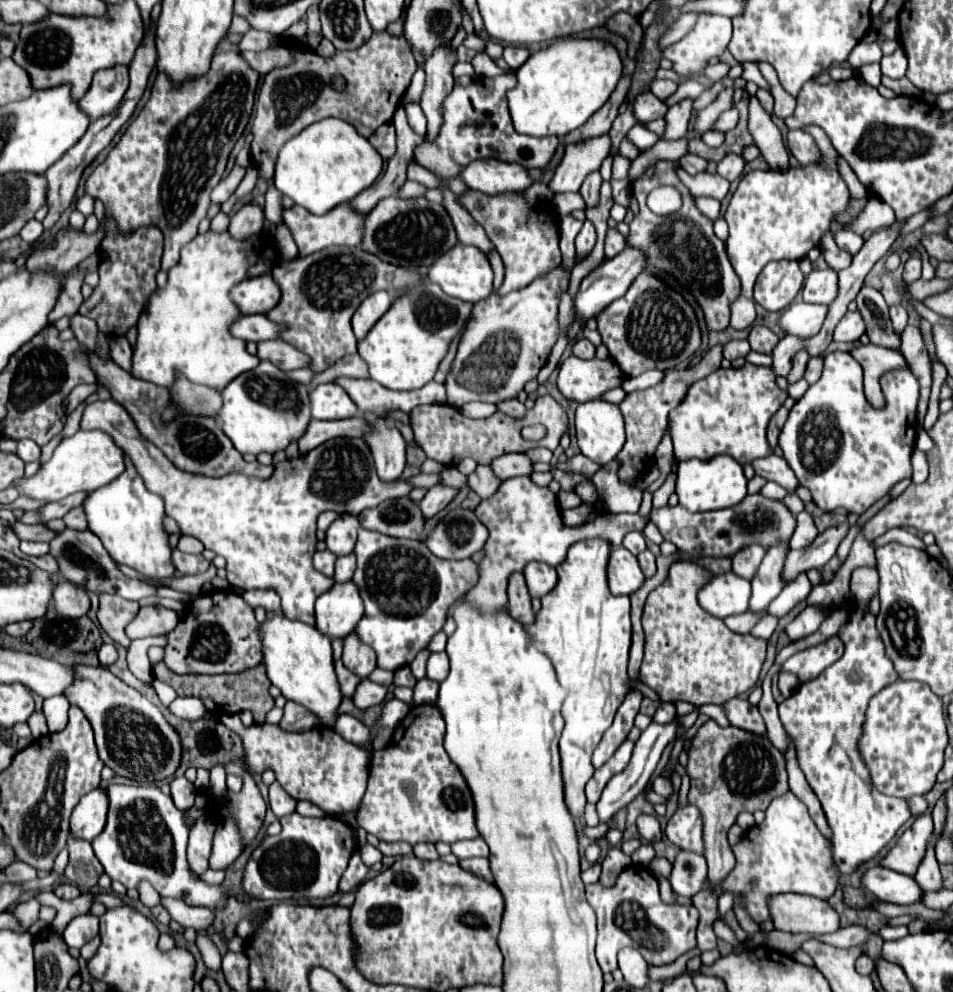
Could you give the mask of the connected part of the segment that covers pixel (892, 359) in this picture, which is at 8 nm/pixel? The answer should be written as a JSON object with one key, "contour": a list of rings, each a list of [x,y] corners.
{"contour":[[[867,344],[867,346],[855,348],[851,352],[851,356],[855,356],[855,360],[863,364],[863,370],[865,370],[865,398],[869,400],[871,406],[885,408],[885,396],[883,396],[879,380],[887,372],[907,366],[905,360],[903,360],[903,354],[899,350],[893,350],[893,348]]]}

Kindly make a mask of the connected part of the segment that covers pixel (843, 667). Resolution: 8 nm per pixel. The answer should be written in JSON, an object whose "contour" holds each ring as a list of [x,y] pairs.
{"contour":[[[855,604],[849,610],[837,638],[845,644],[843,656],[815,680],[801,684],[793,696],[783,700],[779,704],[779,716],[785,732],[795,740],[799,766],[833,830],[833,862],[841,874],[853,874],[863,862],[873,860],[883,850],[895,832],[911,818],[911,808],[907,800],[883,796],[873,788],[857,750],[865,708],[871,696],[899,678],[867,604]]]}

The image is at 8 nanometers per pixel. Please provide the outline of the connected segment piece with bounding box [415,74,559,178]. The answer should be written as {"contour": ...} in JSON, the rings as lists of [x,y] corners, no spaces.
{"contour":[[[503,74],[495,78],[475,78],[469,86],[455,86],[453,92],[445,98],[445,124],[439,132],[435,144],[427,144],[427,140],[417,148],[415,162],[423,168],[431,170],[443,178],[455,178],[459,172],[473,160],[479,158],[497,158],[503,162],[523,164],[525,168],[543,168],[551,162],[559,138],[533,138],[527,134],[517,134],[511,116],[507,110],[507,90],[515,86],[515,74]]]}

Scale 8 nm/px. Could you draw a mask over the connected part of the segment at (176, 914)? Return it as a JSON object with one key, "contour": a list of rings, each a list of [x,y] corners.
{"contour":[[[163,898],[161,902],[167,912],[171,914],[171,920],[175,920],[181,928],[195,928],[197,932],[209,928],[213,924],[215,914],[207,908],[195,908],[189,904],[183,904],[183,900],[173,900],[173,898]]]}

